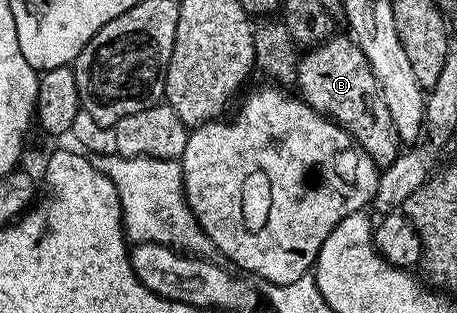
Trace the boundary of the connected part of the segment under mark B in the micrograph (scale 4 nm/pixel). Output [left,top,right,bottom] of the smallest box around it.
[296,33,403,168]

